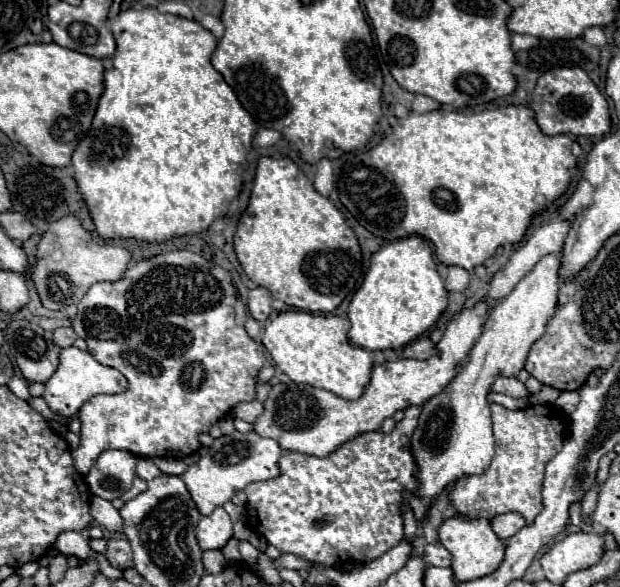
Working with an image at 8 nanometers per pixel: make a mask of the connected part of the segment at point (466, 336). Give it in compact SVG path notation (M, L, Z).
M478 299L472 307L464 307L460 313L456 313L450 319L442 339L436 343L438 353L430 359L398 359L392 363L388 361L382 365L374 365L370 385L366 387L364 395L356 401L338 399L338 395L330 395L330 391L322 391L310 385L274 385L268 399L264 401L264 413L254 421L254 431L262 437L276 439L282 449L316 457L330 455L342 443L348 443L358 435L378 431L386 417L394 417L396 411L404 411L410 405L424 405L430 397L438 395L454 379L454 375L458 375L464 359L468 357L476 339L484 331L488 311L488 299Z

